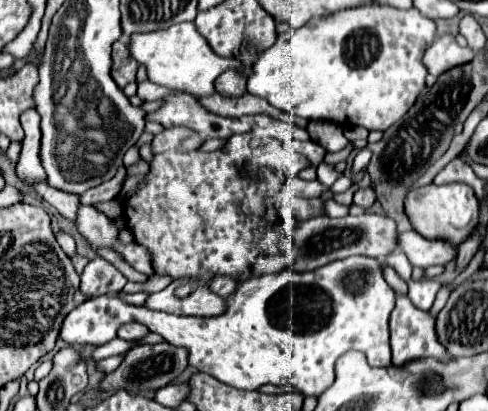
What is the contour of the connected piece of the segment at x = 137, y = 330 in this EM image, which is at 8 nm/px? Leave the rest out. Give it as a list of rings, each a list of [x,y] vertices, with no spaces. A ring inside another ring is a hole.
[[[126,323],[118,329],[118,337],[120,339],[126,339],[126,341],[138,341],[142,337],[146,337],[150,331],[146,325],[142,323]]]

